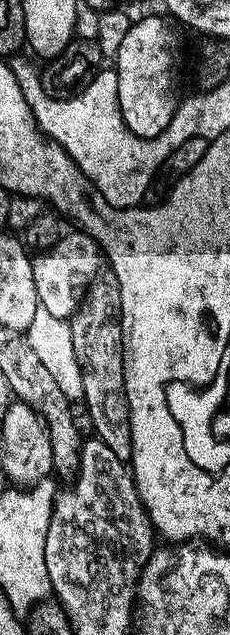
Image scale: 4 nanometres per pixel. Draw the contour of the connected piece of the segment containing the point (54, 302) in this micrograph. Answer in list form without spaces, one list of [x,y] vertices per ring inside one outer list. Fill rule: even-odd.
[[[86,232],[78,233],[64,233],[51,249],[36,253],[31,263],[39,304],[49,308],[53,315],[66,319],[70,319],[78,310],[87,287],[96,281],[99,254],[101,258],[99,243]]]

